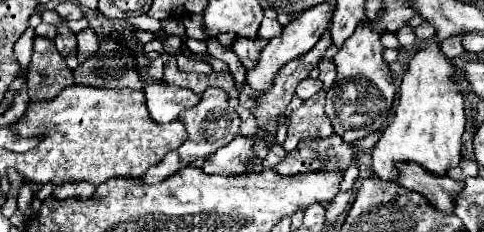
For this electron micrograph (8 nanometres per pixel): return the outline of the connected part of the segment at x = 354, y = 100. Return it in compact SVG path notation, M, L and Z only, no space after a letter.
M358 23L352 37L346 39L334 57L338 75L330 91L326 91L326 115L332 121L334 131L352 143L380 131L392 113L396 87L390 67L382 59L382 51L384 47L380 43L380 33L364 23Z

